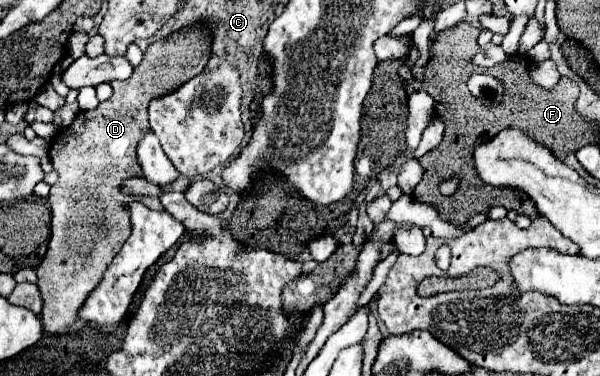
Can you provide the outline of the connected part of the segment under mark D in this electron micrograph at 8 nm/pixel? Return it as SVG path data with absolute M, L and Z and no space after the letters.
M199 23L185 27L163 41L151 43L143 53L143 61L133 69L133 75L125 81L113 83L113 95L105 103L99 103L99 107L93 111L77 113L75 121L67 129L59 131L59 135L53 139L49 157L53 161L59 179L51 185L51 193L47 198L51 210L51 236L47 253L37 267L37 285L43 295L41 319L47 335L63 335L69 331L71 325L79 321L79 309L83 307L89 293L101 283L103 273L107 271L113 257L119 253L127 235L131 233L129 215L123 209L123 205L131 201L143 201L145 205L149 203L149 197L123 195L119 191L119 183L123 179L141 173L141 167L135 159L135 143L139 141L143 129L149 127L147 121L149 101L159 95L171 93L175 87L181 87L189 79L199 75L209 55L211 55L211 37Z

